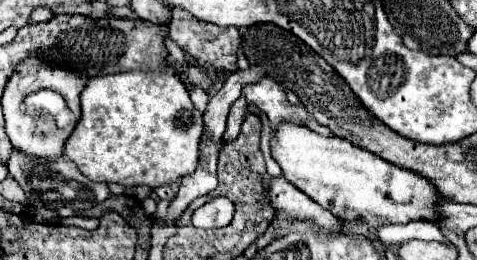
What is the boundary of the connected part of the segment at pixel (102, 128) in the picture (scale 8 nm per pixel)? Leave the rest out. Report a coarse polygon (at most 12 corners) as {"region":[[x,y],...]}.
{"region":[[173,72],[91,78],[65,156],[95,182],[195,172],[203,114]]}

